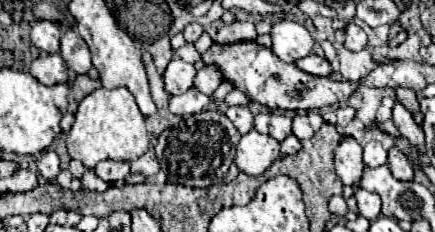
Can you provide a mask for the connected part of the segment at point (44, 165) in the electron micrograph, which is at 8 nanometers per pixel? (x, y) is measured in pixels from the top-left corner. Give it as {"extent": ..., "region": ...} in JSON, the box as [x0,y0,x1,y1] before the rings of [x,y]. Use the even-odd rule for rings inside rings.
{"extent":[37,150,59,180],"region":[[[49,150],[41,156],[41,160],[37,162],[37,168],[39,168],[39,174],[47,180],[53,180],[57,174],[59,174],[59,156]]]}

